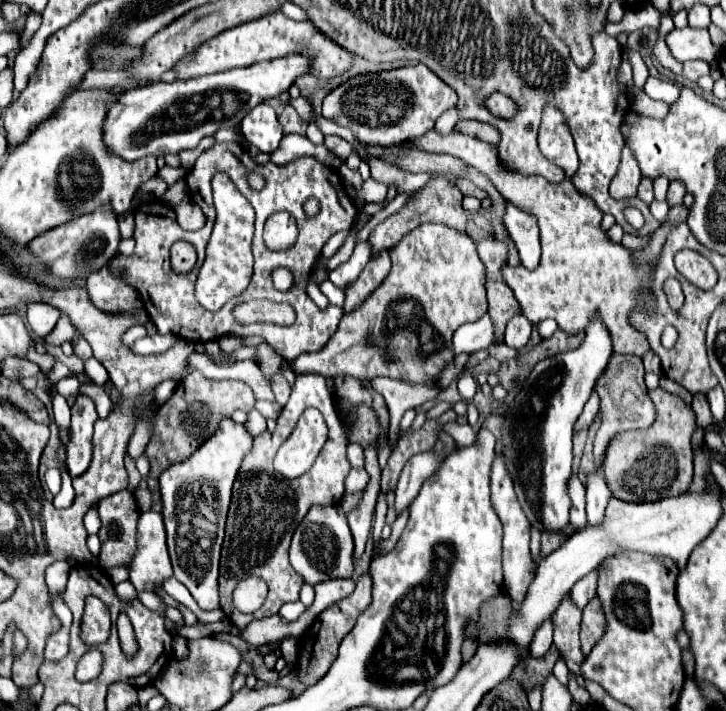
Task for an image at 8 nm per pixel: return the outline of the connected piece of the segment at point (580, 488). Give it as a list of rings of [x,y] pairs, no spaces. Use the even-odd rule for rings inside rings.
[[[578,477],[570,479],[568,491],[570,491],[570,499],[572,499],[570,523],[576,531],[580,531],[586,527],[586,493],[584,493],[584,485],[578,481]]]

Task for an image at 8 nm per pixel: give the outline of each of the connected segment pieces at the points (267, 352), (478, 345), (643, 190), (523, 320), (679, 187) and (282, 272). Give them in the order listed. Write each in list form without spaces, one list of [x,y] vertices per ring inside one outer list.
[[[260,345],[258,347],[258,359],[256,359],[256,363],[260,365],[260,369],[266,375],[270,375],[270,373],[276,373],[278,365],[282,363],[282,357],[270,345]]]
[[[484,315],[476,323],[466,323],[460,329],[456,329],[452,337],[452,353],[476,353],[492,345],[494,341],[494,325],[490,321],[490,315]]]
[[[642,177],[642,180],[639,184],[637,196],[645,203],[650,205],[650,203],[654,200],[653,193],[653,182],[652,180],[646,180],[648,178]]]
[[[518,313],[518,317],[512,317],[512,321],[508,321],[506,325],[504,343],[520,349],[530,339],[530,331],[532,331],[532,323],[528,321],[528,317],[524,317],[524,313]]]
[[[672,181],[666,196],[668,205],[674,207],[674,205],[678,205],[678,203],[683,203],[684,195],[686,195],[686,193],[687,191],[684,189],[684,183],[682,183],[682,181]]]
[[[276,267],[272,271],[272,281],[274,281],[276,289],[286,291],[294,283],[294,277],[292,277],[292,271],[288,267]]]

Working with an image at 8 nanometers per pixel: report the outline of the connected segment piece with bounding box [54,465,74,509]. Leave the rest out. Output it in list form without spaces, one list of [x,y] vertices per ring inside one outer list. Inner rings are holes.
[[[63,465],[60,467],[60,473],[62,473],[62,489],[60,489],[60,493],[54,497],[54,507],[58,507],[58,509],[70,507],[72,501],[74,501],[72,479],[70,479],[70,475],[68,475],[68,472]]]

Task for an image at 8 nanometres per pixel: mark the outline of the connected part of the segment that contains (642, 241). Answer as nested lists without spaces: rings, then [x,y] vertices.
[[[625,233],[622,238],[622,245],[628,249],[639,250],[647,245],[651,238],[651,234],[646,236],[638,236],[634,234]]]

